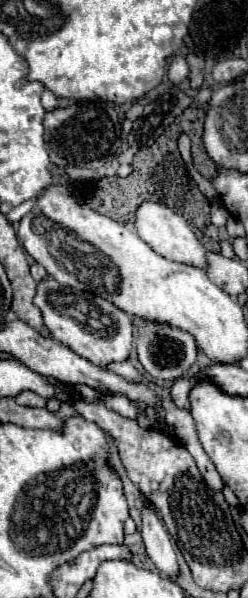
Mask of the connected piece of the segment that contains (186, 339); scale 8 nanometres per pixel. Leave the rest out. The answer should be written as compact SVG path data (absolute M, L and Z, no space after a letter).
M143 321L137 329L137 353L139 361L149 373L151 379L161 383L171 383L179 377L185 377L191 365L197 359L197 343L195 337L183 329L171 327L167 323L155 323L155 321Z

